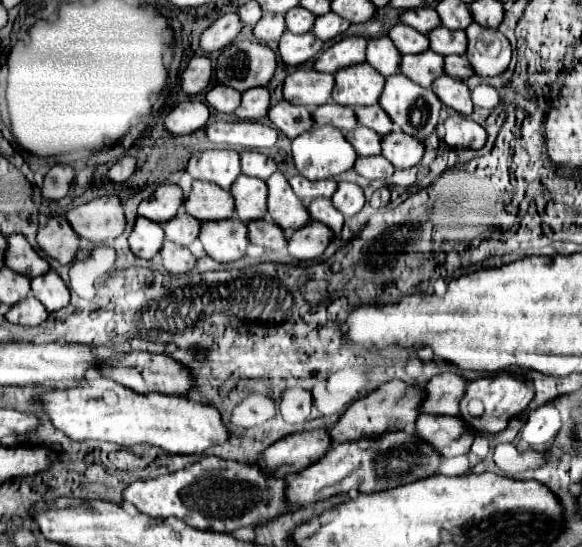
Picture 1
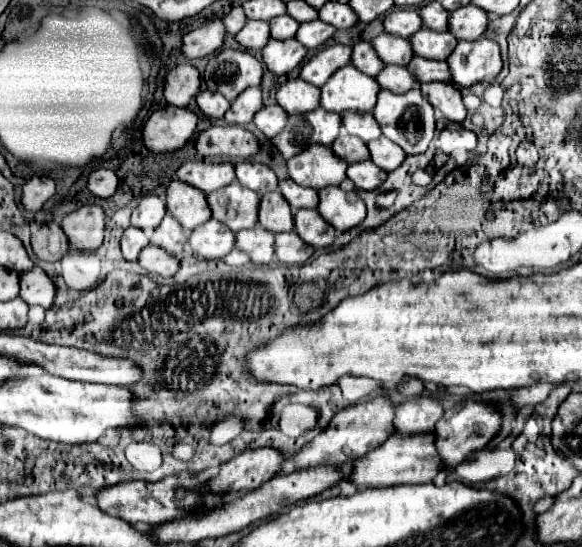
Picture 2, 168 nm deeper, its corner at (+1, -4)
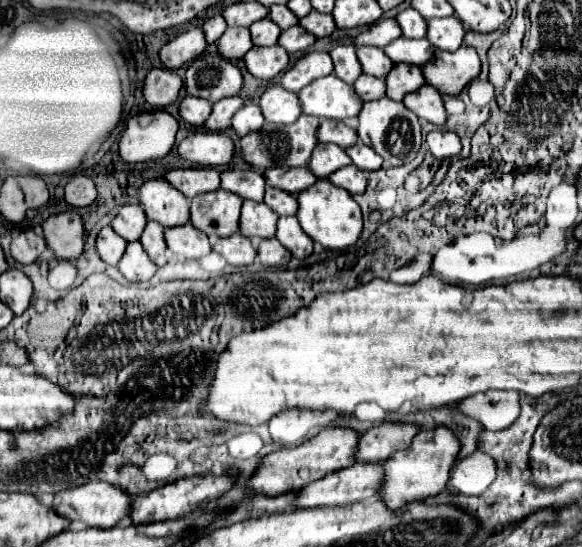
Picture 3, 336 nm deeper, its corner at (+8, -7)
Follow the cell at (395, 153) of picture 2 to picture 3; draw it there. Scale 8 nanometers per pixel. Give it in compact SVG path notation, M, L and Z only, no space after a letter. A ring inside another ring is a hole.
M361 142L347 148L345 152L353 160L353 164L359 166L361 170L365 170L365 172L373 172L373 170L379 170L383 166L383 158L371 146L365 146Z

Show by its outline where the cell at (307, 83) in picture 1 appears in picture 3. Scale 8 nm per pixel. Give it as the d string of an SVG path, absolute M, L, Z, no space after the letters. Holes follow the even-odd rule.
M273 86L261 96L261 110L267 122L293 124L301 116L299 96L281 86Z

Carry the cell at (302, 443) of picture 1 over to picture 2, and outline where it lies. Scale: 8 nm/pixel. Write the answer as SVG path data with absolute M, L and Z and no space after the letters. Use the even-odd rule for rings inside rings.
M276 449L244 451L220 465L220 473L206 483L210 493L252 491L272 479L282 465L282 455Z

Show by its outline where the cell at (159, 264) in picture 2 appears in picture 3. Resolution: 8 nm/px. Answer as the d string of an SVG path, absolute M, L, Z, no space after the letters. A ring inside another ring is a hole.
M129 242L125 254L119 262L119 270L129 282L143 282L143 280L151 280L155 276L157 266L151 264L151 258L147 256L147 252L143 250L143 246L139 242Z

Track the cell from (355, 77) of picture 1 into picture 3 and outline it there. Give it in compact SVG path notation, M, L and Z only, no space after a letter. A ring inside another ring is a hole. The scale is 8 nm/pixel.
M333 74L319 78L303 88L299 92L299 100L303 106L303 114L333 120L355 118L363 108L363 100L355 92L355 88Z

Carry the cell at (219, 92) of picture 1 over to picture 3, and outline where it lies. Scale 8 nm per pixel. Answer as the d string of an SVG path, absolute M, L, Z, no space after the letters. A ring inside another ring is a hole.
M185 96L179 104L181 120L185 120L191 126L203 126L205 120L209 118L211 110L213 110L213 104L209 100L195 98L195 96Z

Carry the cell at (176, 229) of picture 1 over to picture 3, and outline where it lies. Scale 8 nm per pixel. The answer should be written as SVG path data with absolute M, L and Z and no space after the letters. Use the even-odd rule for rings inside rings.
M147 222L139 242L143 244L145 252L149 254L149 258L157 264L157 266L165 266L165 250L167 250L167 244L165 244L165 228L159 224L159 222Z

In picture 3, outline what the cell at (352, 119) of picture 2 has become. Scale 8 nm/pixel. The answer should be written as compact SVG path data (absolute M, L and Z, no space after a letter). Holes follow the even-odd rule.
M321 120L319 142L331 142L331 144L337 144L341 148L349 148L349 146L355 146L357 140L359 140L357 130L347 126L345 122L339 122L339 120Z

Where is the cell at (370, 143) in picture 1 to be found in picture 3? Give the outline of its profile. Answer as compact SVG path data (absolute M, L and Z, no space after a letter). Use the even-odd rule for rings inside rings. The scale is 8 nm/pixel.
M317 144L315 152L311 154L311 160L307 162L307 166L319 176L319 178L327 178L329 174L333 174L335 170L343 168L351 164L349 156L345 154L343 148L335 146L335 144Z

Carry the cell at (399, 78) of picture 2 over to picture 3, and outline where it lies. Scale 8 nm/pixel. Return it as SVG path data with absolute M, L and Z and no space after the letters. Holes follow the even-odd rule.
M361 74L359 80L353 84L355 90L359 92L359 96L367 102L367 100L375 100L375 98L383 98L387 92L387 84L383 78L377 76L369 76L369 74Z

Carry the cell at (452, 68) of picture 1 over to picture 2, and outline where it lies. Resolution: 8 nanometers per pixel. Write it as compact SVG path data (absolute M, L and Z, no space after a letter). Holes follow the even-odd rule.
M412 57L408 63L408 69L418 77L418 83L430 83L430 81L450 81L448 63L444 61L426 61L424 57Z

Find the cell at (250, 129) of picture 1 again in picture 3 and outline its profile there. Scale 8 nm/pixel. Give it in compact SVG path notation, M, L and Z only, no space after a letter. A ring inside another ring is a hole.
M191 132L177 148L187 162L201 166L223 166L233 160L235 146L225 132Z

